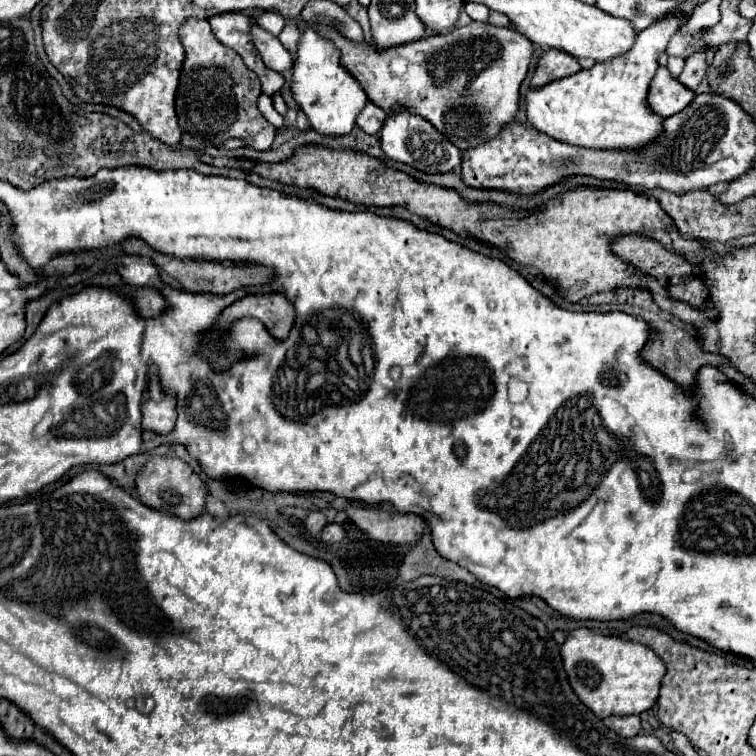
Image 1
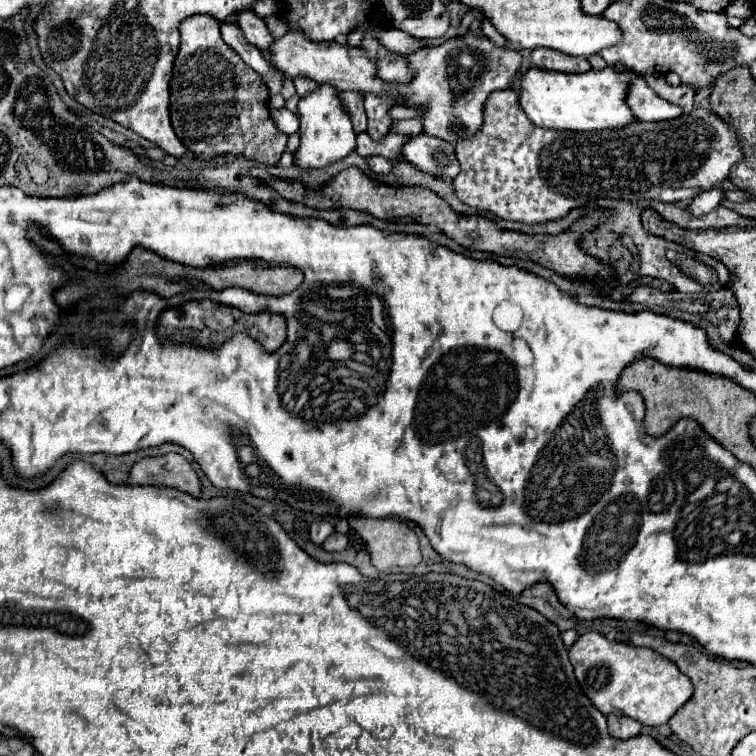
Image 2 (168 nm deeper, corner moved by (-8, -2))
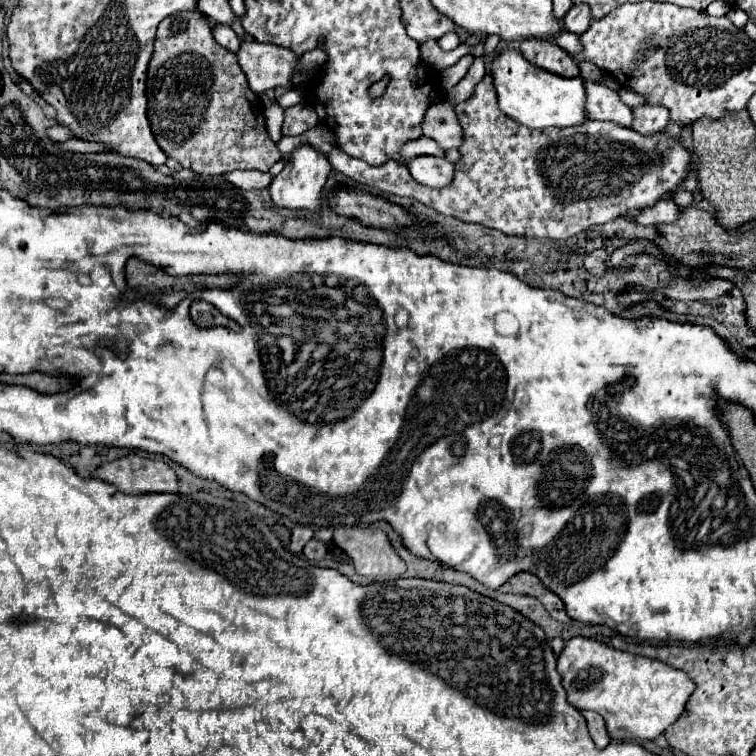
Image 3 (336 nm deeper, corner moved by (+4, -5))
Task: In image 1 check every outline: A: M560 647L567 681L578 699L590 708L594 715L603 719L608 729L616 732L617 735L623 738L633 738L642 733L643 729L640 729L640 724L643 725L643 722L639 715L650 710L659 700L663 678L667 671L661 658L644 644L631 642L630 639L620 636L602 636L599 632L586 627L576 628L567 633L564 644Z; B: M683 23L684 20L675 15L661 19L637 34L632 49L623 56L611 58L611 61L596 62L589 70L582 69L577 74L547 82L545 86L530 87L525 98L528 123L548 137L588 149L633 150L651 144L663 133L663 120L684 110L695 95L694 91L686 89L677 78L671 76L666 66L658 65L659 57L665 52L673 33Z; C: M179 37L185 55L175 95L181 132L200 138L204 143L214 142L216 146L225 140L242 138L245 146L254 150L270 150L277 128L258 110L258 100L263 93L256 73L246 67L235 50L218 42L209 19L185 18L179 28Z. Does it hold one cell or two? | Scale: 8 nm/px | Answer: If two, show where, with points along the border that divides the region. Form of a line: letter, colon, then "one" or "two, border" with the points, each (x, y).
A: two, border (638, 715), (611, 714), (603, 719)
B: two, border (658, 66), (649, 81), (646, 105), (654, 113), (664, 118)
C: one

